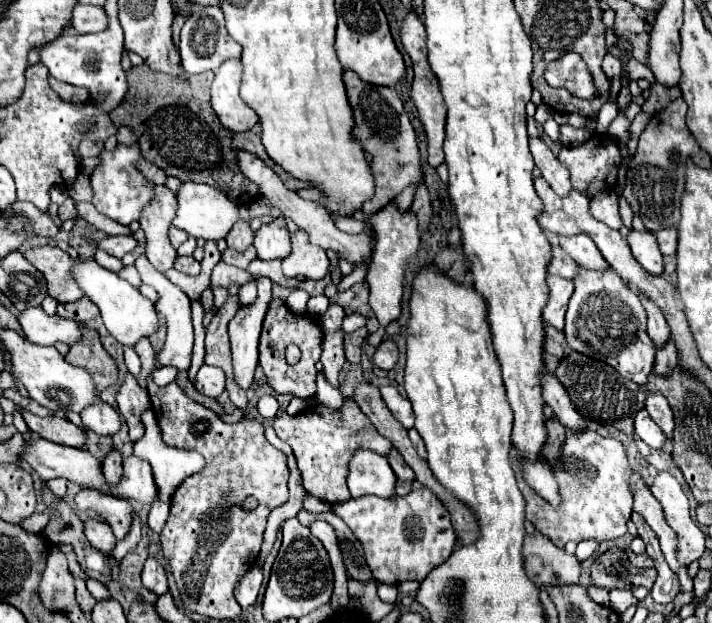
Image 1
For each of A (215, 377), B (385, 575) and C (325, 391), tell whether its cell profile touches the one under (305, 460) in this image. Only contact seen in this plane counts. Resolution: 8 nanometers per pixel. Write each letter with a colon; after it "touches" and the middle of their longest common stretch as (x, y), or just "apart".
A: apart
B: touches (341, 501)
C: touches (329, 406)

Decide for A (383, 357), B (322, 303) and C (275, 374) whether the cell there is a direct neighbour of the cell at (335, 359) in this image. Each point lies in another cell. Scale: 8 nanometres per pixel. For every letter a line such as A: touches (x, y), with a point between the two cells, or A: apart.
A: apart
B: apart
C: touches (321, 346)

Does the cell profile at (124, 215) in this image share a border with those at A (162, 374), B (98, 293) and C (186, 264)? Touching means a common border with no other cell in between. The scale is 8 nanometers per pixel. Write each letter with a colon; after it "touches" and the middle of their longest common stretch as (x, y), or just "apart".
A: apart
B: apart
C: apart

